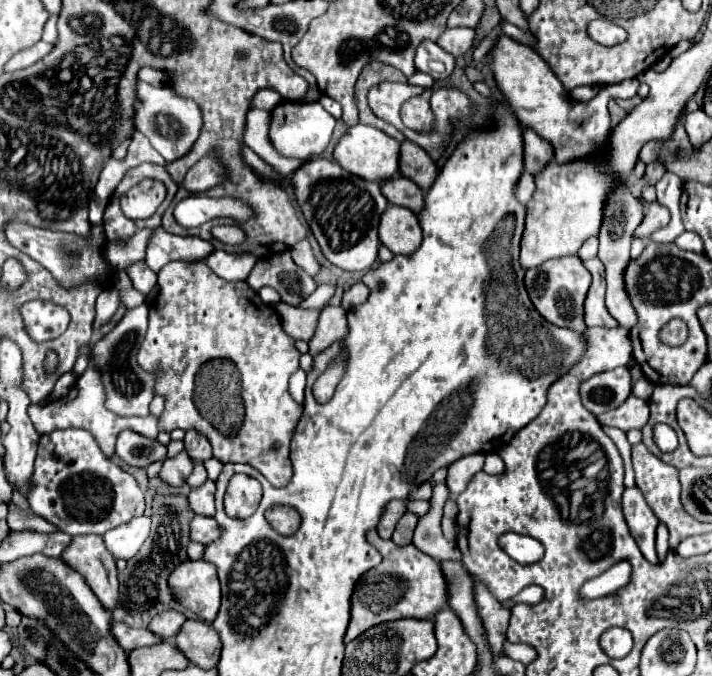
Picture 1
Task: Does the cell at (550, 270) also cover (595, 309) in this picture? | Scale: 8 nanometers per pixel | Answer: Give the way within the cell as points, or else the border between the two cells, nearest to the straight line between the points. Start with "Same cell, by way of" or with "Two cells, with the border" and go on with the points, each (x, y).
Two cells, with the border (583, 262), (583, 265), (592, 273), (592, 283), (590, 289), (588, 290), (588, 295), (584, 304), (584, 320), (588, 328)

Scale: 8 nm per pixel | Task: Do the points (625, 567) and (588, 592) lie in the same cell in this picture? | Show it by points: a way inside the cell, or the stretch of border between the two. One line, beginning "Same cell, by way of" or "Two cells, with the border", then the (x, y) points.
Same cell, by way of (607, 583)

